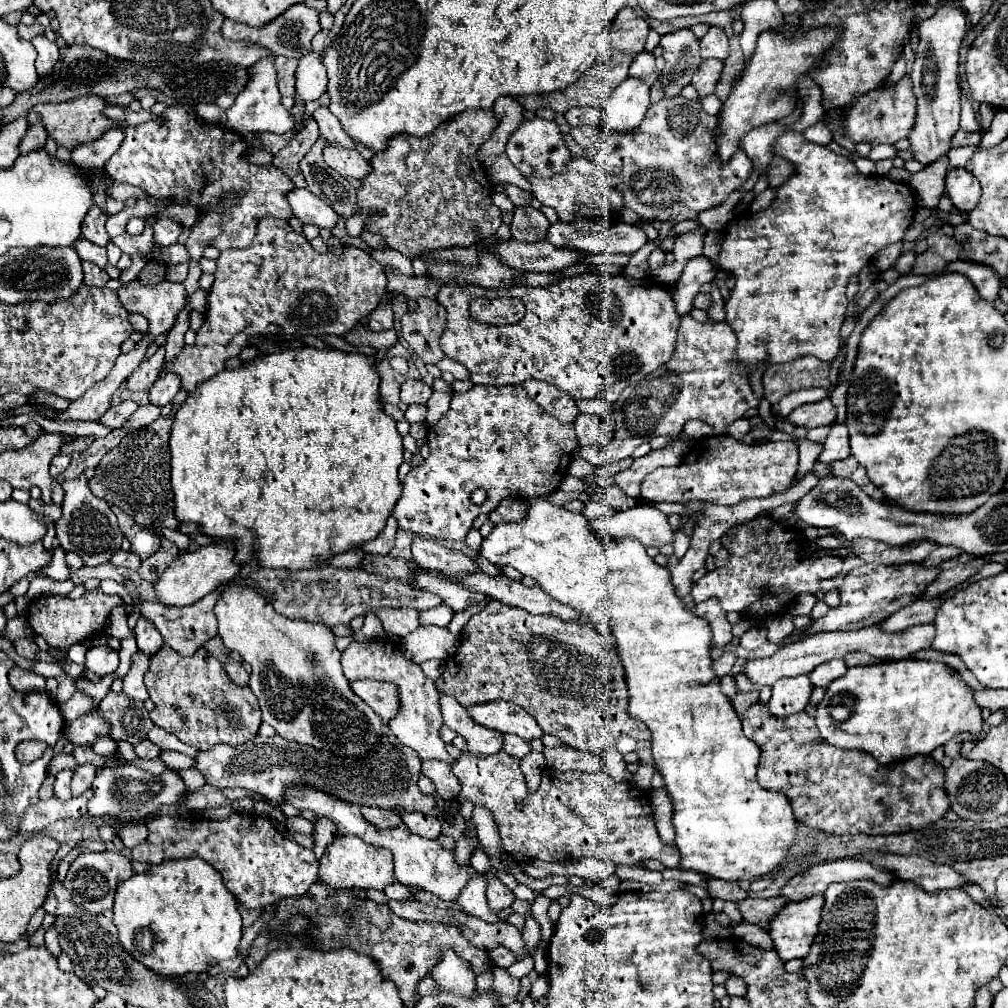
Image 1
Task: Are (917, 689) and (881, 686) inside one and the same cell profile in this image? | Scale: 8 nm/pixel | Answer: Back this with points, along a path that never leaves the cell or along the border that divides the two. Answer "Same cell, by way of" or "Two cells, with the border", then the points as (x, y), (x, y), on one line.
Same cell, by way of (911, 697)

